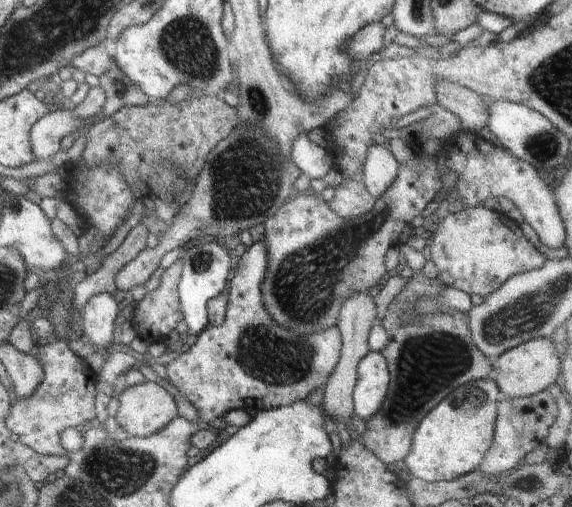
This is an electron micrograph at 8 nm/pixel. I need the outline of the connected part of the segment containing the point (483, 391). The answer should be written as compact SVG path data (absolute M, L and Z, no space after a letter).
M491 377L460 385L445 396L415 429L411 453L402 463L405 470L423 481L438 482L454 480L479 468L494 438L499 391Z

